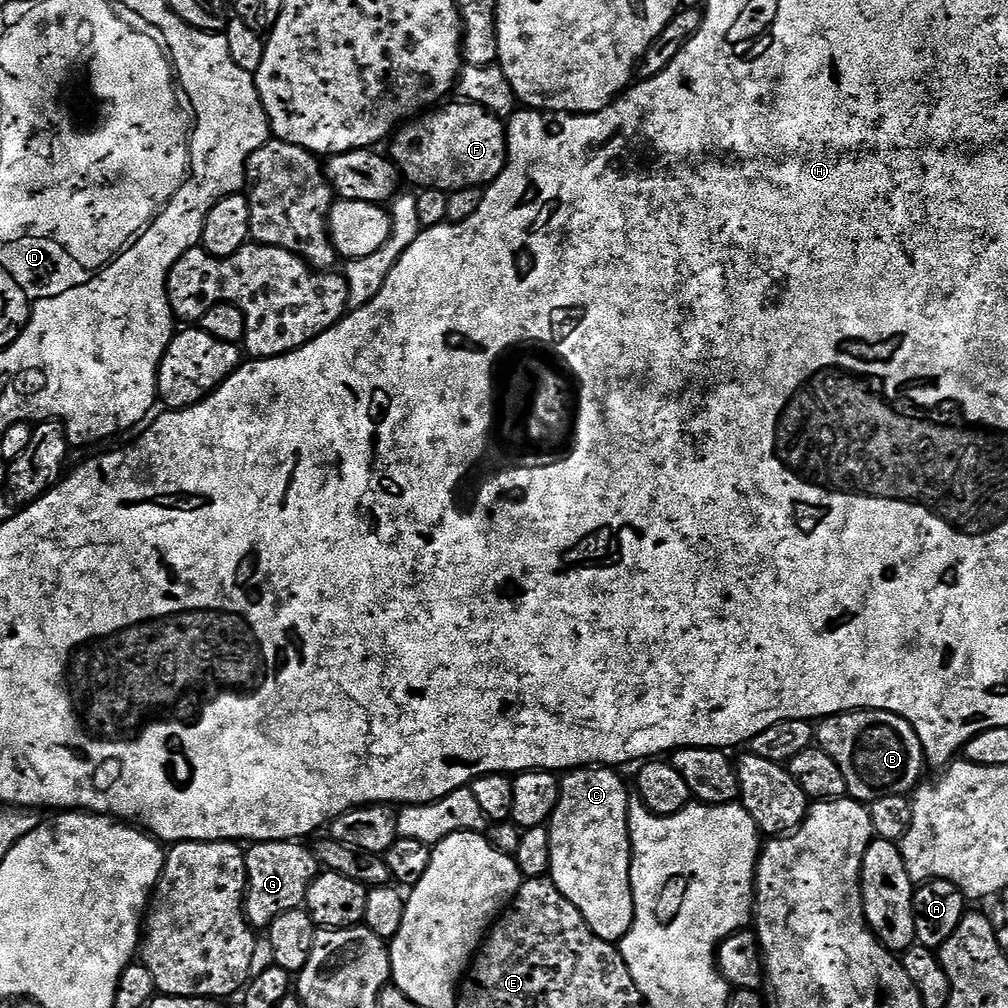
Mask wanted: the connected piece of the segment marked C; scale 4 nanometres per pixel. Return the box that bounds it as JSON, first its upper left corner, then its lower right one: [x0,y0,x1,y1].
[547,766,634,942]

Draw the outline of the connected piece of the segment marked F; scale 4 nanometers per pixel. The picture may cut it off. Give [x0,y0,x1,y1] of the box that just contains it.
[390,103,508,192]

